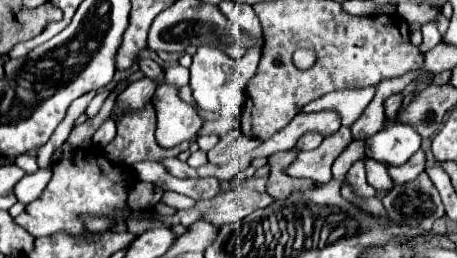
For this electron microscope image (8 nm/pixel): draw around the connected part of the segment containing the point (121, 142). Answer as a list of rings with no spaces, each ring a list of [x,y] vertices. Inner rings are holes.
[[[152,103],[144,105],[142,109],[134,109],[134,111],[124,111],[122,115],[118,115],[116,119],[116,137],[104,147],[104,155],[112,161],[112,163],[118,163],[118,165],[134,165],[138,161],[156,161],[156,159],[164,159],[164,157],[176,157],[180,151],[186,151],[190,149],[192,145],[192,139],[188,143],[180,143],[176,147],[170,147],[170,149],[164,149],[156,143],[156,109]]]

